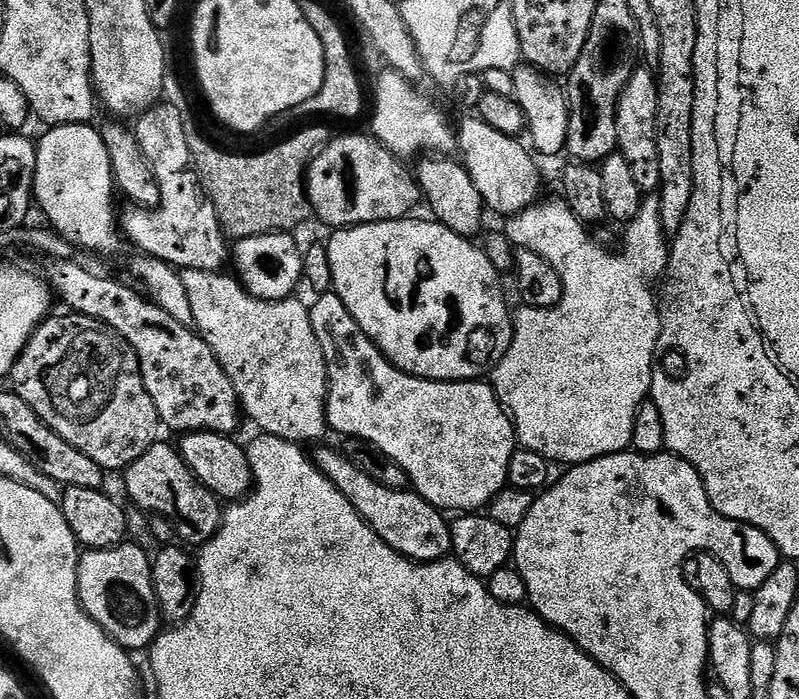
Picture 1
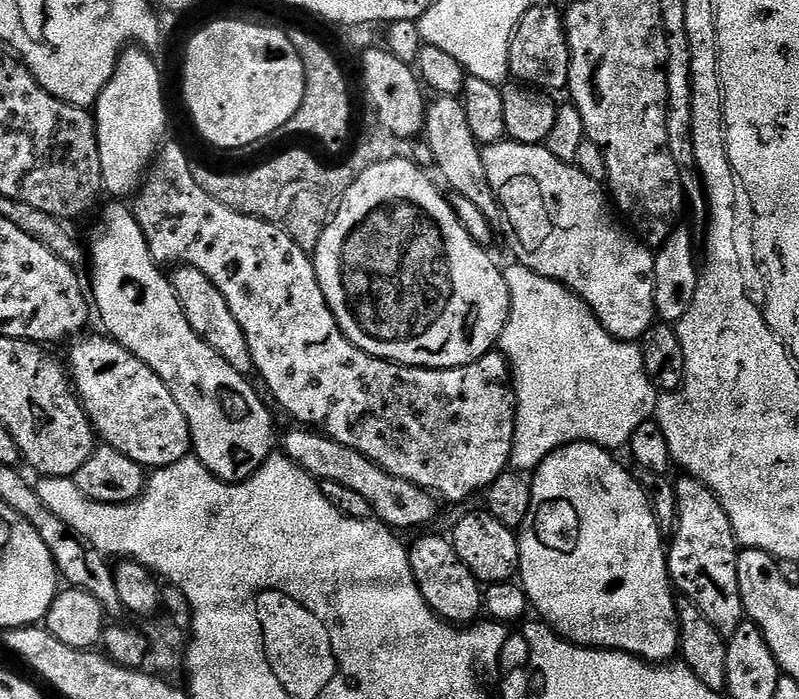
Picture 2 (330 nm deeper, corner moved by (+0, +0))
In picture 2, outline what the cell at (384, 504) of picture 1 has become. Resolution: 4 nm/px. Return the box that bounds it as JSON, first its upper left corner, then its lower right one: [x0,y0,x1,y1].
[408,535,482,626]

